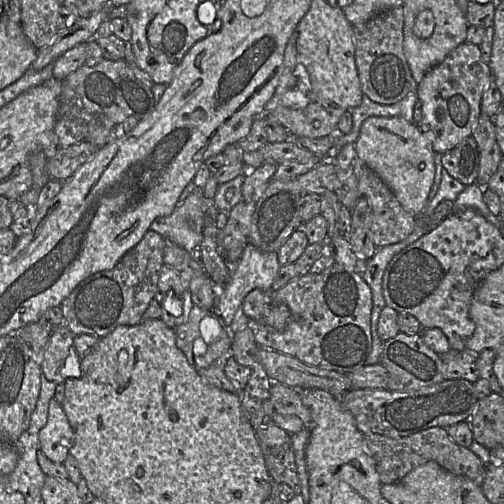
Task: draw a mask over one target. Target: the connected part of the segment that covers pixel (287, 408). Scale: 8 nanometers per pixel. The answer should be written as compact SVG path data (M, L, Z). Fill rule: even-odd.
M272 382L269 392L274 411L282 415L295 415L302 420L304 428L313 429L312 413L303 404L298 389L293 389L279 382Z

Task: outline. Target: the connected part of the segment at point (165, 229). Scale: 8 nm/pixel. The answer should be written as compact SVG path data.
M198 189L191 193L170 215L155 219L150 230L186 251L197 254L203 238L205 221L216 219L218 212L214 199L206 198L201 189Z

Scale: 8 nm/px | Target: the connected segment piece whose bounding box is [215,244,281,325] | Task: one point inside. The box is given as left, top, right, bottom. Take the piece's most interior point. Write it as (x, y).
(255, 269)

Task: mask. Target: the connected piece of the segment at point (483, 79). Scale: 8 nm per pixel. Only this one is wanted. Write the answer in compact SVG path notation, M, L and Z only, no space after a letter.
M467 42L456 47L439 65L425 74L416 89L418 100L422 103L422 118L417 125L420 131L431 141L435 153L442 155L472 135L474 126L481 115L483 92L491 79L491 69L488 63L483 62L480 47Z

